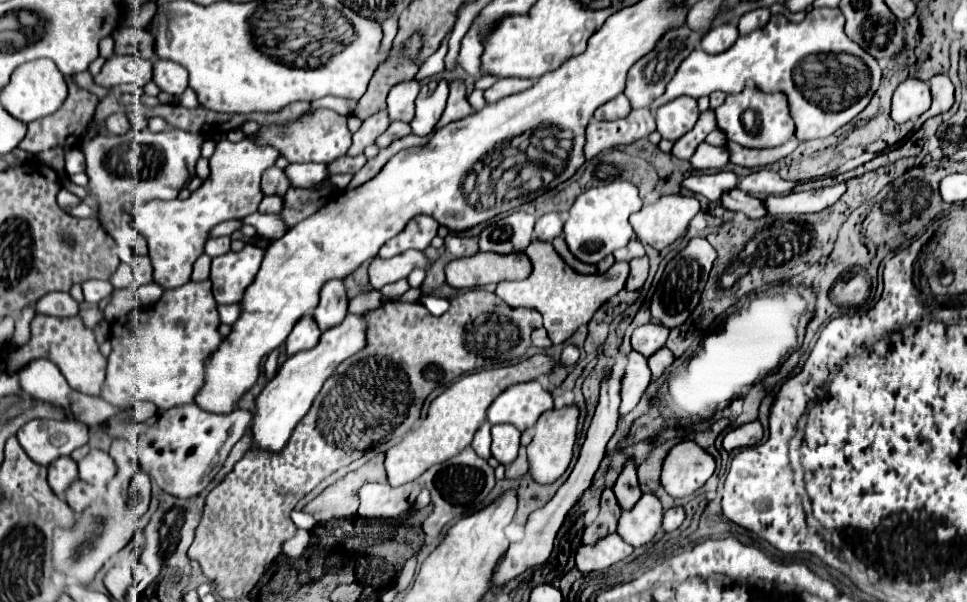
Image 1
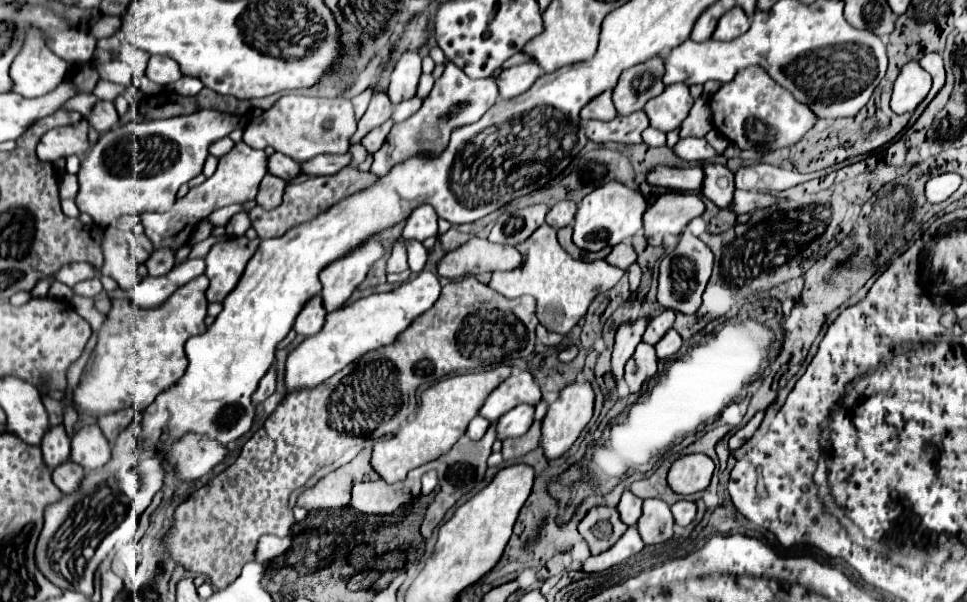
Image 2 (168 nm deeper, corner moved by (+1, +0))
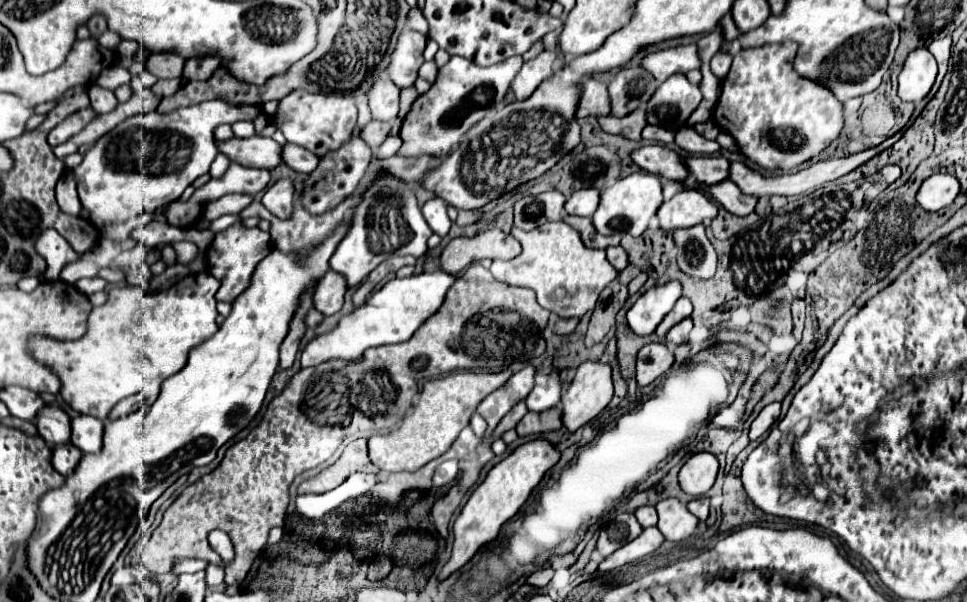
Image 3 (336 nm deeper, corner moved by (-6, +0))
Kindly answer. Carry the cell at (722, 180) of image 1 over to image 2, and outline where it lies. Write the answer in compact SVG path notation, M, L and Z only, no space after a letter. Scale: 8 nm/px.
M655 166L647 172L647 182L651 186L663 186L669 190L699 192L703 184L703 170L699 166L693 166L693 168Z

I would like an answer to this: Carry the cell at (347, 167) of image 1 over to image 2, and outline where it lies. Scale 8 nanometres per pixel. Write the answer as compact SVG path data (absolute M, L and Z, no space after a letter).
M325 154L325 156L315 156L311 162L301 162L301 172L307 176L331 176L337 174L341 168L345 168L351 162L351 154Z

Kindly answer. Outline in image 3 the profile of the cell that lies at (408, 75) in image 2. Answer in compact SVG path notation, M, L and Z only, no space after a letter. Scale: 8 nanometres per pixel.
M406 30L398 38L390 62L390 78L398 88L414 86L418 78L418 70L424 64L424 56L422 56L424 48L426 48L426 38L414 30Z

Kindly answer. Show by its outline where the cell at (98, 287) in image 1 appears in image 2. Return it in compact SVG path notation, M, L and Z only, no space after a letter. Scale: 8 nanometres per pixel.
M99 278L83 280L83 282L79 282L79 284L73 286L73 292L75 292L77 296L87 296L87 298L95 298L97 294L101 294L101 290L103 290L103 286L101 286Z

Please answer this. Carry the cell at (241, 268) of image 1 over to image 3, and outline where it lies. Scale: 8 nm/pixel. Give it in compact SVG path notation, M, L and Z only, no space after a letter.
M234 224L224 232L218 232L212 240L206 256L208 256L208 270L210 274L220 282L220 290L216 292L216 300L234 302L238 294L246 290L250 284L250 276L256 268L256 264L272 250L270 246L270 234L262 232L258 228L242 228L242 224Z

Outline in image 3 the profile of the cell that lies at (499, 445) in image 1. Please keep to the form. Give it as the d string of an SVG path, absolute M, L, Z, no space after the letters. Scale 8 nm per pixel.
M552 372L548 376L548 382L550 382L548 386L534 386L534 390L528 394L526 398L528 412L544 412L544 410L554 408L560 402L562 384L558 378L558 372Z

